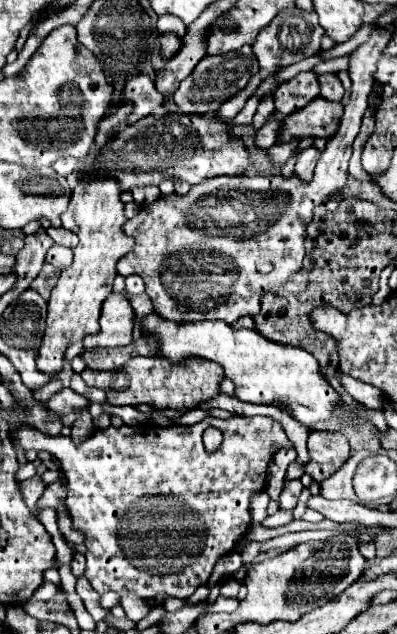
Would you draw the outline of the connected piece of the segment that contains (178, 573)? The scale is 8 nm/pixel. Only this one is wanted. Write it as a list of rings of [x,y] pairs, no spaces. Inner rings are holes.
[[[239,416],[239,418],[229,418],[229,420],[222,420],[218,418],[206,417],[203,422],[193,424],[193,426],[169,426],[169,428],[157,428],[157,426],[121,426],[121,428],[105,428],[105,430],[95,430],[85,442],[75,444],[71,438],[65,436],[49,436],[43,434],[39,430],[33,430],[31,426],[19,426],[17,430],[17,444],[23,450],[47,450],[49,454],[53,454],[59,464],[61,464],[61,472],[67,478],[67,498],[65,498],[65,506],[71,514],[71,528],[81,532],[85,536],[85,558],[87,558],[87,568],[85,568],[85,578],[91,582],[93,590],[103,594],[103,592],[135,592],[141,598],[155,598],[155,594],[165,592],[169,596],[175,598],[187,598],[195,592],[195,588],[205,586],[209,582],[209,576],[213,572],[215,562],[225,556],[227,552],[231,552],[235,548],[235,544],[245,536],[249,524],[251,524],[251,512],[249,512],[249,500],[255,492],[265,490],[265,482],[267,482],[267,466],[273,460],[273,452],[279,452],[281,448],[293,448],[291,440],[287,438],[283,426],[279,420],[273,420],[269,416]],[[205,428],[219,428],[223,432],[223,448],[217,448],[217,452],[207,452],[203,446],[203,432]],[[181,504],[185,504],[185,508],[189,508],[189,512],[197,512],[197,520],[201,520],[201,524],[205,524],[205,536],[201,536],[201,552],[197,552],[197,560],[193,560],[193,564],[189,564],[189,560],[181,560],[181,562],[169,562],[167,558],[155,558],[157,554],[153,552],[153,544],[159,542],[159,532],[161,532],[161,518],[165,518],[169,512],[181,512]]]

